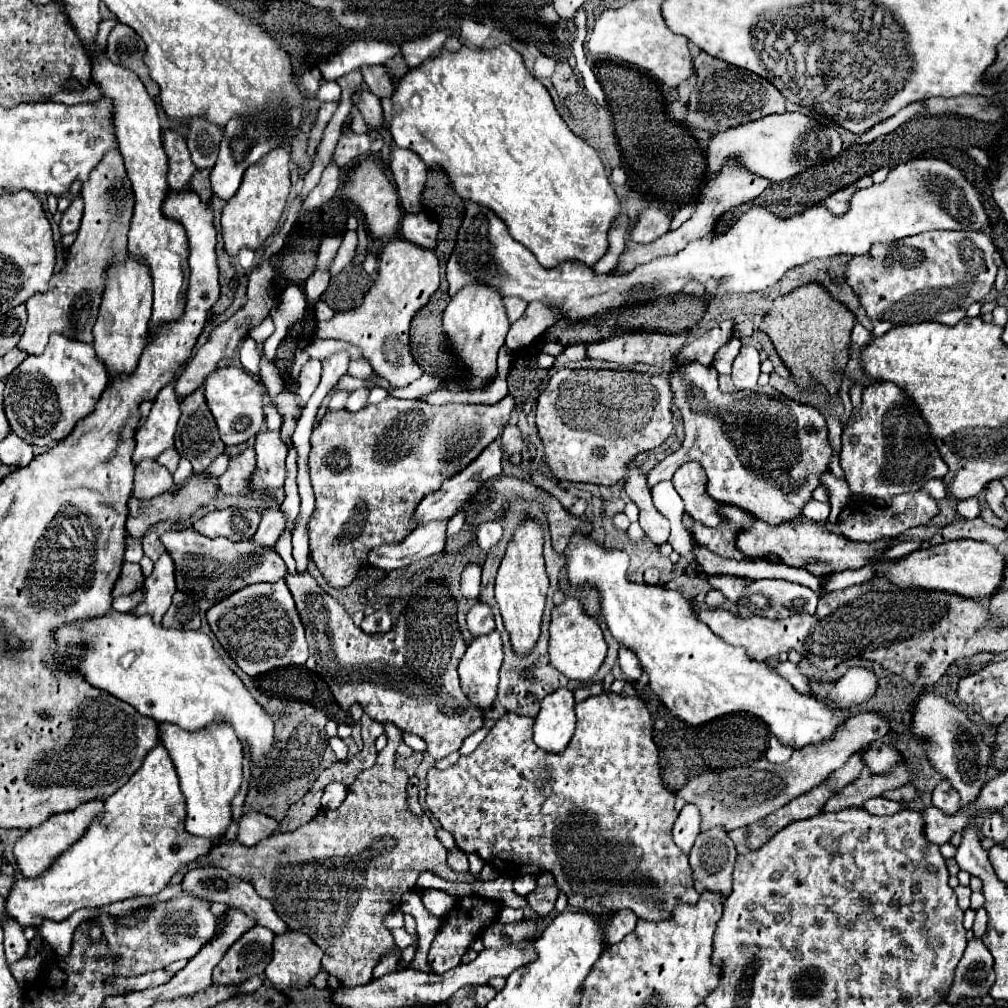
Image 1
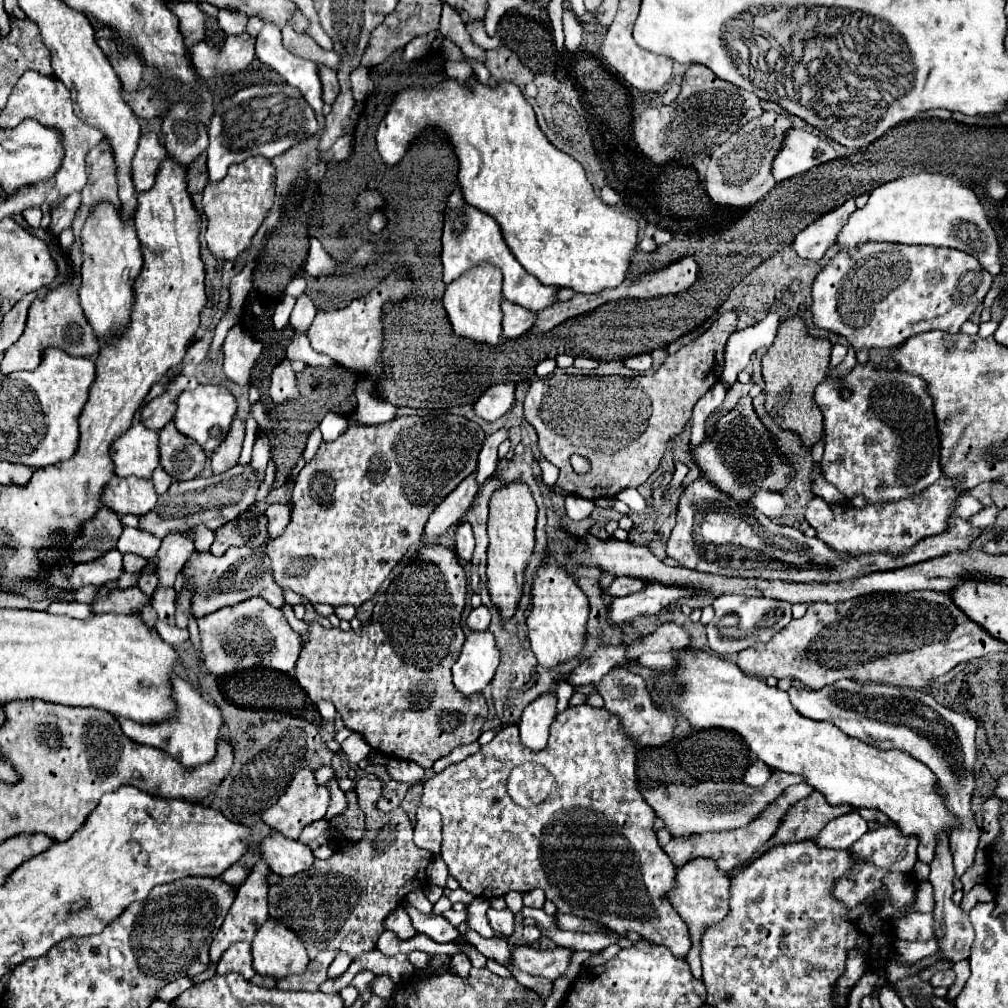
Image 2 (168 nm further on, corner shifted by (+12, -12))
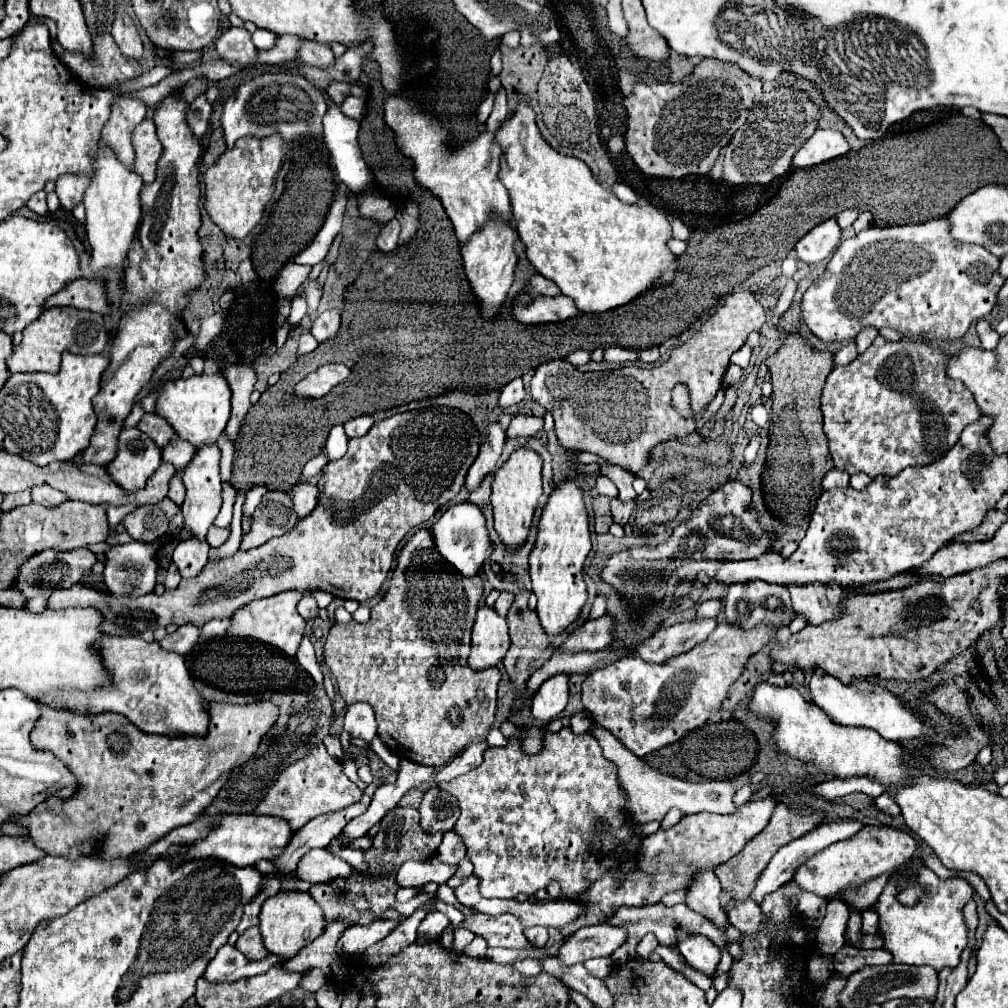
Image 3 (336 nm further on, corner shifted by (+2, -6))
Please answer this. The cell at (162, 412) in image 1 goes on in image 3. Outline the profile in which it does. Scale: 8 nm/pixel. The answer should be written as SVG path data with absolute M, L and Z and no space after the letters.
M137 427L123 429L119 435L119 451L107 471L127 491L141 489L145 481L161 465L161 447L145 437Z

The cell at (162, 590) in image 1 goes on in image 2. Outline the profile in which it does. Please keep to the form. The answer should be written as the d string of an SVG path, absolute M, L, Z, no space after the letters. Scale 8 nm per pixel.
M191 529L171 531L163 537L161 549L157 553L157 557L159 557L159 567L157 567L159 585L173 585L177 573L183 569L189 555L195 551L189 531Z

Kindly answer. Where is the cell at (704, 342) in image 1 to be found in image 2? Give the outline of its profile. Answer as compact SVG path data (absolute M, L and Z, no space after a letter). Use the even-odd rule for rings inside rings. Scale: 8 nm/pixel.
M727 311L719 315L719 319L695 341L689 341L677 353L669 355L663 365L651 375L623 377L623 375L607 375L607 377L587 377L587 375L551 375L545 379L531 381L525 401L523 401L523 417L535 427L539 435L541 455L561 469L557 485L569 493L585 499L597 497L615 497L619 491L627 487L639 487L649 479L651 473L657 471L661 457L665 453L667 443L683 433L685 425L693 417L695 403L719 381L723 371L723 351L729 335L737 329L737 313ZM571 455L587 457L591 463L591 471L581 475L575 473L569 457Z

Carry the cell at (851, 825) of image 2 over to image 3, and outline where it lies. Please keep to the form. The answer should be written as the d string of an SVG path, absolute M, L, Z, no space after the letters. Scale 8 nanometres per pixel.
M851 817L835 819L835 821L831 821L831 823L823 823L823 825L819 825L817 829L813 829L813 831L805 833L803 837L799 837L799 839L795 839L795 841L787 843L783 849L779 849L779 851L775 853L775 857L771 859L771 863L769 863L769 865L765 867L765 871L761 873L761 877L759 877L757 885L755 885L755 891L751 893L751 899L755 899L755 901L759 903L759 901L763 899L763 895L767 895L767 893L775 891L779 885L783 885L783 883L791 881L791 879L793 879L793 875L795 875L795 871L797 871L797 869L799 869L807 859L811 859L813 855L817 855L819 851L827 849L829 845L833 845L833 843L837 843L837 841L851 839L851 837L853 837L853 835L857 835L863 827L865 827L865 825L863 825L861 821L851 819Z

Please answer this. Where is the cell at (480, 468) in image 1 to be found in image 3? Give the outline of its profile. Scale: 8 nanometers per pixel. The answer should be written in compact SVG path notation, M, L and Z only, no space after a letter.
M515 415L505 431L505 439L515 439L515 437L533 437L537 431L543 429L543 419L535 415Z

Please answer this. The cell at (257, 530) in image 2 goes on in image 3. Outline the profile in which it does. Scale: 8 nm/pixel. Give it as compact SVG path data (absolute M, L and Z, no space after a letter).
M267 491L251 515L251 529L241 539L241 549L259 547L271 537L293 529L299 517L291 509L291 499L283 491Z

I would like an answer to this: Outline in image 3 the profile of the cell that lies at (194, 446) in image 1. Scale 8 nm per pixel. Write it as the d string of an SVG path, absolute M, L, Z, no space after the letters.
M173 435L171 441L163 447L163 461L171 463L177 469L185 469L195 457L195 453L197 453L195 445L191 445L189 441L183 441L179 435Z

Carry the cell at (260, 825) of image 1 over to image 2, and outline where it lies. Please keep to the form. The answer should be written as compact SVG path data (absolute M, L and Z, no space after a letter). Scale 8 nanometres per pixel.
M271 833L259 847L261 857L269 863L271 871L281 877L293 877L307 871L313 865L311 849L299 841L285 839L283 835Z

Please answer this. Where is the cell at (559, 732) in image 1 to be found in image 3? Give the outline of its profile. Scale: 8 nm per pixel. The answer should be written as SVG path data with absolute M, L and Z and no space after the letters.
M559 673L559 675L547 679L535 693L535 697L531 701L531 713L533 713L535 721L539 721L541 725L551 723L565 709L567 697L569 697L567 679L569 677L565 673Z

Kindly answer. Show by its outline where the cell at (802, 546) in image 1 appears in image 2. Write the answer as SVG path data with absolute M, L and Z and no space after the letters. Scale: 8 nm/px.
M705 477L693 481L681 493L677 507L677 525L673 527L669 537L669 557L675 559L681 567L725 577L763 577L783 581L845 581L875 571L889 571L897 567L915 565L947 553L967 551L971 543L985 533L969 521L957 519L949 531L919 541L903 557L865 555L859 559L841 559L817 537L807 537L793 527L773 523L751 503L739 505L737 501L733 501L733 497L725 495L723 491L717 491L717 487L713 487L713 483L709 483Z

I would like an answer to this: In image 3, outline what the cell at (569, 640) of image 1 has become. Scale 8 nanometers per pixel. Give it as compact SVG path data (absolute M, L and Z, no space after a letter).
M573 479L555 485L539 523L539 535L529 555L533 593L537 595L537 615L547 635L565 633L581 615L587 601L587 585L583 581L583 563L591 551L589 517L583 503L583 491Z

